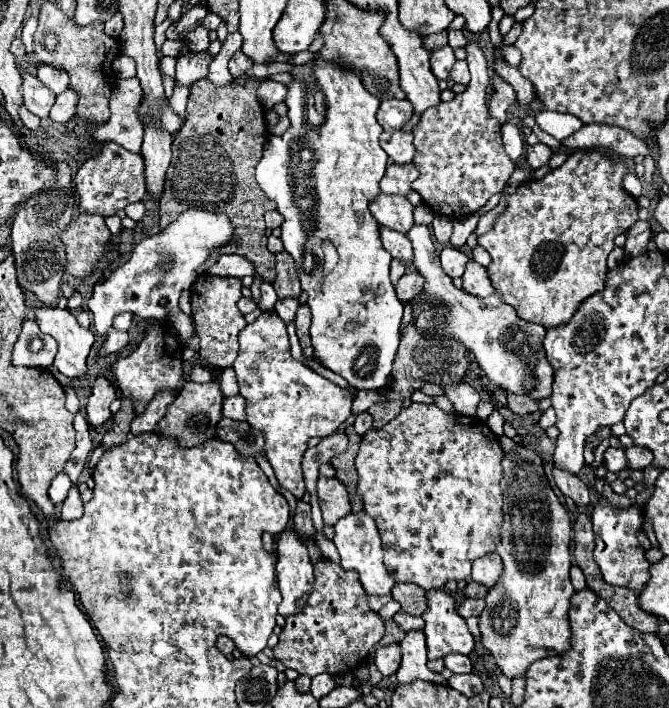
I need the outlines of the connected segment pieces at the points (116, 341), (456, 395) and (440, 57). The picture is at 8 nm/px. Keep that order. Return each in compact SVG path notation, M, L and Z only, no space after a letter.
M112 329L112 331L108 331L108 337L104 337L104 343L102 343L98 355L100 357L106 357L106 355L112 355L112 353L118 353L126 345L128 345L128 333L126 331Z
M468 383L448 385L448 387L444 387L444 391L446 391L446 397L454 403L457 414L468 417L476 416L480 395L472 385L468 385Z
M442 45L440 49L434 49L430 53L430 67L432 67L432 73L438 79L446 79L448 77L454 61L456 61L456 57L454 57L454 49L450 45Z

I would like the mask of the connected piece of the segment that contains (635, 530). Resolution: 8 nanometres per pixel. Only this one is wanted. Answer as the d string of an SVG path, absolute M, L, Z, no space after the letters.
M608 499L600 501L592 509L592 529L594 529L594 559L602 571L602 577L612 587L628 587L636 593L644 589L650 577L650 563L646 561L646 549L640 545L636 535L642 531L644 513L640 507L614 507Z

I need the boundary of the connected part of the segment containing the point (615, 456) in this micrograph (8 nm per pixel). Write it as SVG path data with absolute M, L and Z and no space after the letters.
M608 447L606 453L604 453L604 459L606 459L608 471L612 471L612 473L618 473L618 471L628 467L628 459L626 459L624 449L612 449L612 447Z

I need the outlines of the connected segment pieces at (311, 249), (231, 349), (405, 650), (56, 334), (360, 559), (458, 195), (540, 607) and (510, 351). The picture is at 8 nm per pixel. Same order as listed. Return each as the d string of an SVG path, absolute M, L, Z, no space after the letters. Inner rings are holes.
M316 53L308 63L294 67L290 75L292 81L286 85L288 93L284 99L290 127L284 135L268 139L264 155L256 167L256 181L260 189L272 201L276 201L278 213L284 215L280 237L296 263L302 289L308 293L308 305L312 309L312 357L316 361L324 359L324 367L344 377L358 391L380 389L387 385L388 375L392 371L392 361L400 343L400 321L404 309L388 277L392 255L382 247L378 223L370 213L370 201L380 193L378 183L386 171L388 161L386 151L378 143L382 133L382 127L376 121L380 101L368 93L368 89L364 89L360 77L354 71L326 61L320 53ZM294 189L312 189L314 205L308 211L296 203ZM324 241L332 243L338 251L338 263L334 267L326 267L322 251ZM364 287L380 289L380 295L366 305L360 303Z
M200 275L192 285L192 319L196 335L200 339L200 357L212 367L230 367L238 355L238 333L246 327L244 315L238 311L236 303L242 297L242 283L234 277L214 277Z
M408 631L406 637L400 643L402 647L402 665L396 673L398 685L406 685L412 683L416 679L426 679L426 681L434 681L434 683L447 685L442 675L436 675L432 671L428 671L426 663L426 637L422 631Z
M40 307L36 309L36 321L40 329L54 337L58 343L54 367L70 379L84 377L88 373L86 357L94 343L94 335L88 329L80 327L68 309Z
M364 511L350 513L350 515L342 517L340 521L336 521L332 541L340 553L342 569L356 571L360 575L360 583L368 595L388 595L392 591L396 581L392 581L392 577L388 577L388 571L384 569L380 535L378 535L376 523L372 521L372 517L368 513L364 513Z
M476 43L466 45L466 51L472 75L466 91L456 95L450 103L426 109L412 131L416 147L414 165L420 171L420 177L414 181L412 189L422 195L424 203L436 215L446 215L450 219L472 215L482 209L494 193L502 193L506 181L516 169L502 145L502 125L488 113L488 65L484 53Z
M518 445L512 451L504 451L502 457L502 513L504 521L500 527L500 545L496 553L502 559L504 571L500 583L488 589L484 613L480 613L480 631L482 631L482 645L494 655L498 667L514 679L516 675L526 673L528 665L536 659L548 657L552 653L564 653L570 649L570 625L568 625L568 605L574 593L570 583L570 537L572 525L566 509L560 505L558 497L554 495L552 487L546 485L546 475L542 467L542 457L530 445Z
M412 225L406 237L410 239L414 249L412 265L426 277L424 293L410 301L416 327L430 331L432 325L442 333L452 333L476 357L488 379L504 391L528 395L536 401L550 397L554 369L548 363L542 347L546 329L542 325L518 319L514 307L504 303L500 293L496 291L486 299L478 299L464 293L462 289L456 289L452 285L452 279L440 269L440 259L426 225Z

